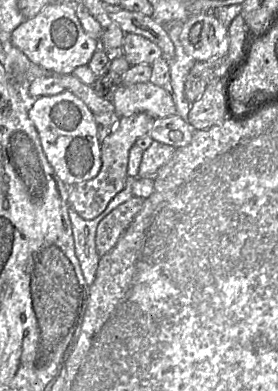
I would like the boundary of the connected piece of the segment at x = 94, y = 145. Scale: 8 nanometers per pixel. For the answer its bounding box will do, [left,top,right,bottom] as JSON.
[28,92,102,186]

